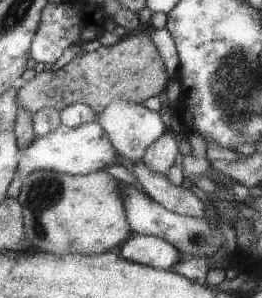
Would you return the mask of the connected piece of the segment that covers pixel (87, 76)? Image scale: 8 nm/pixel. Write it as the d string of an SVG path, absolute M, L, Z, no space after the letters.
M147 32L129 33L113 46L101 46L96 51L75 57L58 71L49 68L31 79L21 90L21 108L36 114L45 107L63 109L75 103L92 106L101 116L117 101L146 103L150 98L165 94L169 74L163 64L163 54Z

